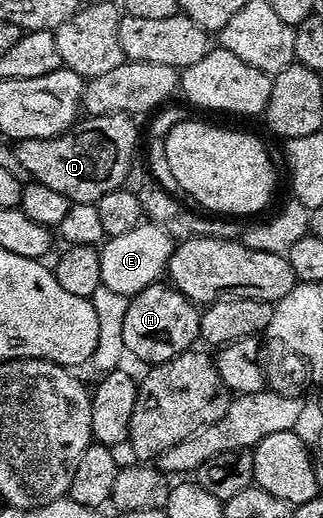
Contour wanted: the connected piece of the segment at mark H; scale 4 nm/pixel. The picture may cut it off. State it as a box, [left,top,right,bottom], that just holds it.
[124,281,201,364]

